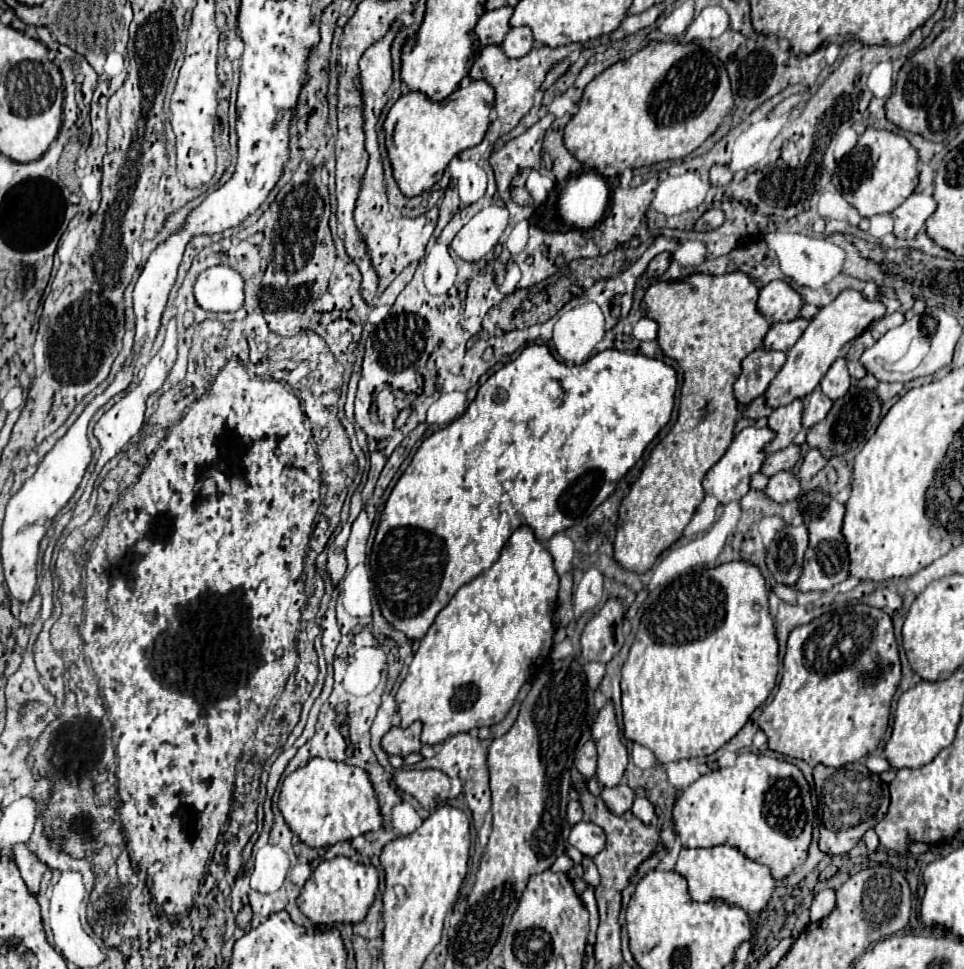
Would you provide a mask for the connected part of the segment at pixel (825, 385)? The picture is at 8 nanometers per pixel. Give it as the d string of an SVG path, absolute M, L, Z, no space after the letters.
M838 358L830 366L830 370L826 372L826 376L820 382L820 388L830 400L838 400L838 398L842 398L848 392L848 388L850 388L850 374L848 374L844 358Z

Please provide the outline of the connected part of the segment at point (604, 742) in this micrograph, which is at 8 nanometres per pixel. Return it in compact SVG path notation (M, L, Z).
M608 702L600 710L600 714L592 726L592 740L598 748L598 768L596 768L594 778L598 780L598 784L602 788L604 788L604 784L616 786L620 782L620 778L624 776L624 770L628 764L628 752L618 736L612 702Z

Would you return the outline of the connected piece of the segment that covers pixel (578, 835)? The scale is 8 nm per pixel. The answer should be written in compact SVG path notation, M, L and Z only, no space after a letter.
M578 822L570 836L568 836L568 842L580 850L584 856L590 856L594 858L602 848L604 848L604 832L602 828L598 828L596 824L590 824L590 822Z

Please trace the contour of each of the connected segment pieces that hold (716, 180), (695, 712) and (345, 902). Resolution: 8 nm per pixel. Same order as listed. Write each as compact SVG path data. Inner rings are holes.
M714 166L710 170L710 182L712 186L726 186L732 182L732 172L728 166Z
M734 560L734 562L726 562L726 564L722 564L718 568L712 568L712 570L690 572L686 576L680 576L670 586L666 586L660 592L656 604L642 614L634 644L630 648L630 654L624 662L624 666L622 666L620 686L622 686L622 710L624 710L624 738L650 748L660 766L664 766L668 762L680 762L680 760L686 760L686 758L710 756L718 748L722 748L730 738L734 738L738 734L738 730L746 724L750 714L760 704L764 704L764 700L768 698L768 694L772 692L772 688L776 684L776 676L778 676L776 628L774 628L774 622L770 618L770 612L768 612L768 592L766 592L766 584L764 584L764 578L762 578L760 570L754 564Z
M336 856L332 860L324 860L312 872L296 902L300 912L308 916L314 924L356 924L366 918L366 912L374 902L376 890L378 872L374 866L354 862L346 856Z

